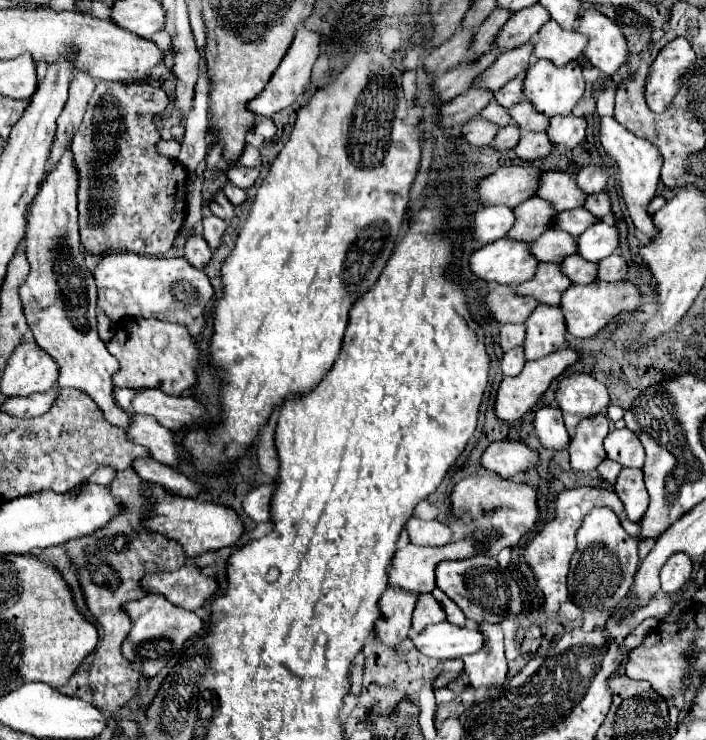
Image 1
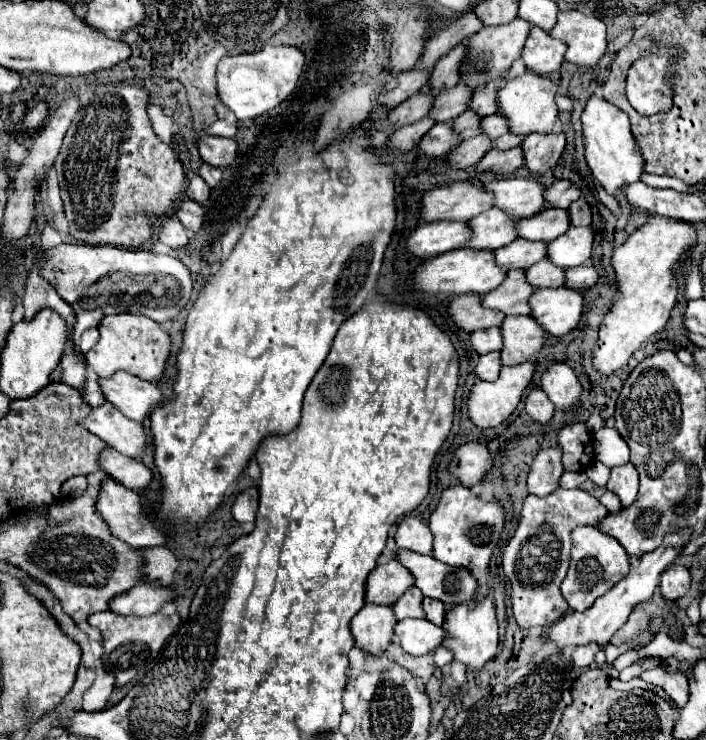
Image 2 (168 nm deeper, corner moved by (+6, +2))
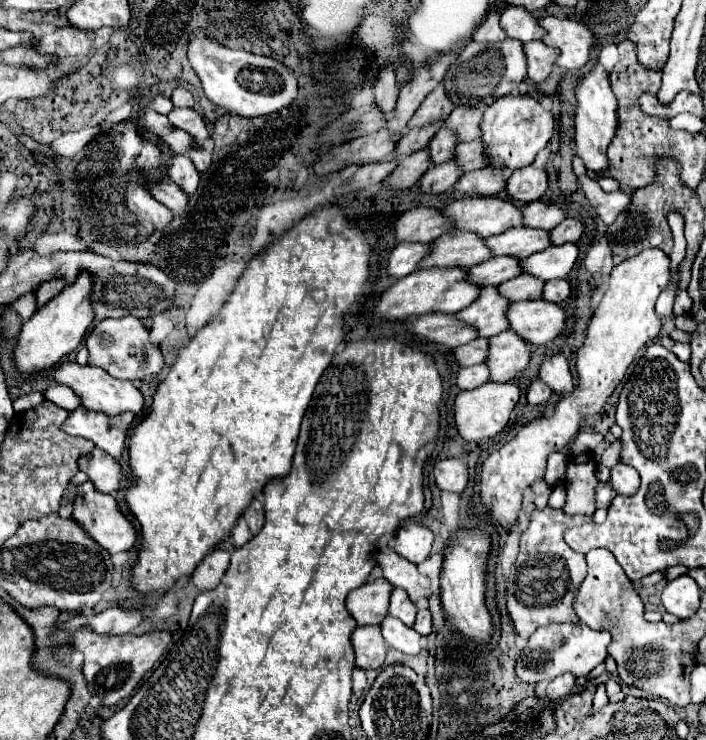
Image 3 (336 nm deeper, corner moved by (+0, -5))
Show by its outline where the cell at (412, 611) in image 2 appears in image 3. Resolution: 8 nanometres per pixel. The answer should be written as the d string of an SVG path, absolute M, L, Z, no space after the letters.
M393 589L391 593L391 605L389 605L389 615L401 619L407 627L413 627L415 623L415 615L417 615L417 607L415 603L409 599L407 591L403 589Z

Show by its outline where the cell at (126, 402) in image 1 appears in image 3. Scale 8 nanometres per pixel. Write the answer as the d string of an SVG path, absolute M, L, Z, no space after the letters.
M59 383L49 385L49 389L45 391L45 397L51 403L55 403L55 405L67 409L67 411L75 411L75 409L81 407L81 399L77 397L77 393L75 391L69 391L69 387L63 387Z

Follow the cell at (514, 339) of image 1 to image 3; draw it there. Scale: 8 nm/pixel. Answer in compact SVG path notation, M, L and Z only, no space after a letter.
M479 337L479 339L455 349L455 359L463 367L485 363L487 355L489 355L489 339L485 339L485 337Z

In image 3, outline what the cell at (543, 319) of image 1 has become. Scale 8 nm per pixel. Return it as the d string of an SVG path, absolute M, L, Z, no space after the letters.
M503 331L489 339L491 355L487 367L491 369L491 381L507 383L515 379L531 361L531 343L519 337L515 331Z

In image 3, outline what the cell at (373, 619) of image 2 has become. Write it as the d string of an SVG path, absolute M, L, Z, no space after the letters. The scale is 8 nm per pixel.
M379 625L357 627L351 635L355 649L355 663L361 669L379 669L387 657L387 643L381 635Z

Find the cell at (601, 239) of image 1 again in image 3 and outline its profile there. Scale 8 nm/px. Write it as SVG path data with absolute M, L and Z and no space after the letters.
M577 243L567 245L551 245L545 251L539 251L527 259L523 259L523 273L531 273L543 281L561 279L571 273L579 257Z

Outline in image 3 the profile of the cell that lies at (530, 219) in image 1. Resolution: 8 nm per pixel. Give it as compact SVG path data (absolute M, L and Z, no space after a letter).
M453 229L431 243L431 255L423 259L421 267L473 267L493 257L481 235L473 231Z

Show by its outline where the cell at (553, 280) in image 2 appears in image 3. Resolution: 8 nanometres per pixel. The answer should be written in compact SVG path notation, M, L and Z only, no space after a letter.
M519 275L519 279L511 279L507 283L499 285L499 293L505 295L511 301L523 301L523 299L543 299L545 281L535 275Z

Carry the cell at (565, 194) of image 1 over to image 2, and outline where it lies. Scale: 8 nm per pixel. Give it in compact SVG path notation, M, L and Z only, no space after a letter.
M507 178L483 184L485 190L493 192L493 206L503 210L509 218L529 218L541 212L545 206L543 186L535 178Z

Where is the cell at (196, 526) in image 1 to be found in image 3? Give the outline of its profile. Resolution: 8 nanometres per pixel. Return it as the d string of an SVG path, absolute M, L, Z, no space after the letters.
M91 481L81 483L77 487L77 499L75 499L75 509L73 509L73 519L77 523L83 525L85 531L89 531L91 537L95 537L95 541L107 549L109 553L119 553L119 551L129 551L135 545L137 533L133 523L119 511L119 503L113 495L105 495L99 493Z

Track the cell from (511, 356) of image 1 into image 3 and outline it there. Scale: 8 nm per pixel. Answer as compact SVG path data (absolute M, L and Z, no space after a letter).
M473 365L473 367L463 367L457 373L457 387L459 389L475 389L481 387L483 383L489 381L489 369L485 365Z

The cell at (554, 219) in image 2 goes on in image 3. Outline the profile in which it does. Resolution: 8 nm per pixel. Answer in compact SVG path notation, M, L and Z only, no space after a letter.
M513 227L511 231L505 231L503 235L493 235L487 239L487 245L491 247L493 255L515 255L515 257L529 257L533 253L539 253L551 245L549 231L545 229L533 229L533 227Z

